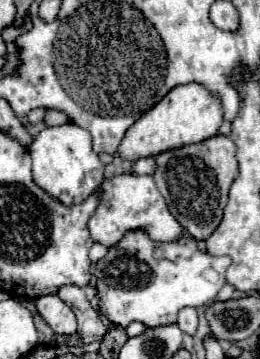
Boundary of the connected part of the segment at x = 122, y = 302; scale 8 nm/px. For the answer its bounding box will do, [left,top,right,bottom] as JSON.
[94,229,230,327]

